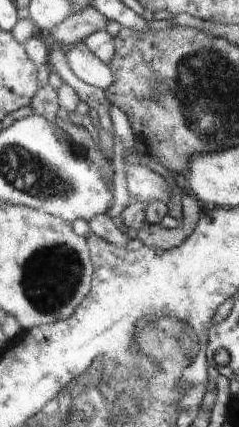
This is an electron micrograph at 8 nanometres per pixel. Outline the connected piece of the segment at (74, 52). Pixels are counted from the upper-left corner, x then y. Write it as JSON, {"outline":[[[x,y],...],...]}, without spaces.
{"outline":[[[84,42],[69,47],[66,55],[73,75],[87,85],[105,90],[115,80],[108,65],[95,57]]]}

